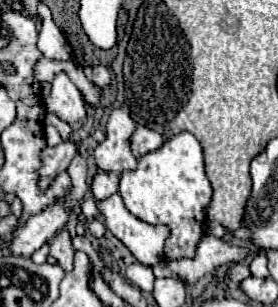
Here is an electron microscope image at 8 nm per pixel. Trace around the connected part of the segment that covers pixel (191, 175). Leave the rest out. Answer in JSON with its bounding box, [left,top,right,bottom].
[119,132,213,260]

